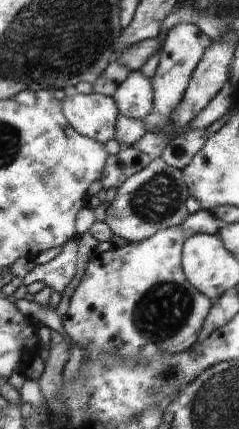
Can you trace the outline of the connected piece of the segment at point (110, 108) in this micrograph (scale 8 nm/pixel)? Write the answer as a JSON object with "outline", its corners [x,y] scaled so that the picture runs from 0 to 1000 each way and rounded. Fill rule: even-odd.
{"outline":[[[305,219],[255,233],[264,270],[347,317],[406,326],[414,336],[464,336],[473,298],[490,298],[481,270],[490,238],[423,219]]]}

